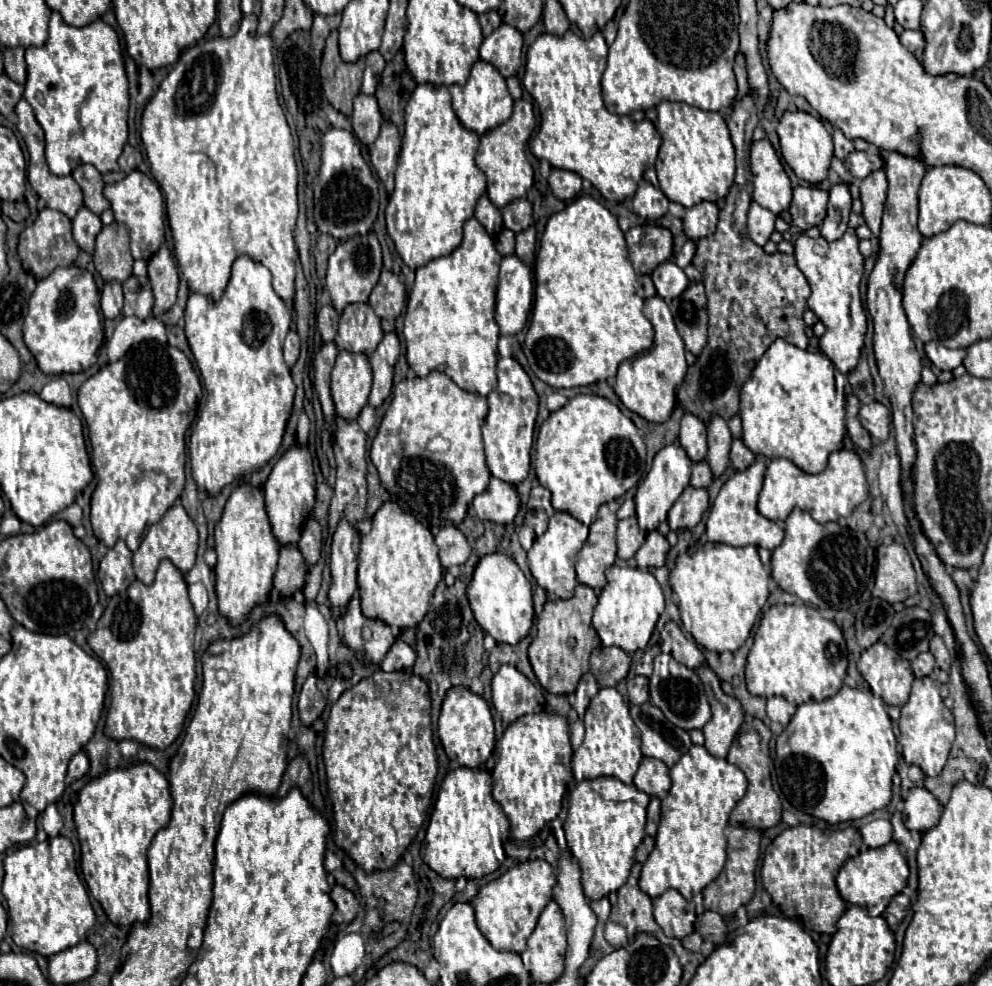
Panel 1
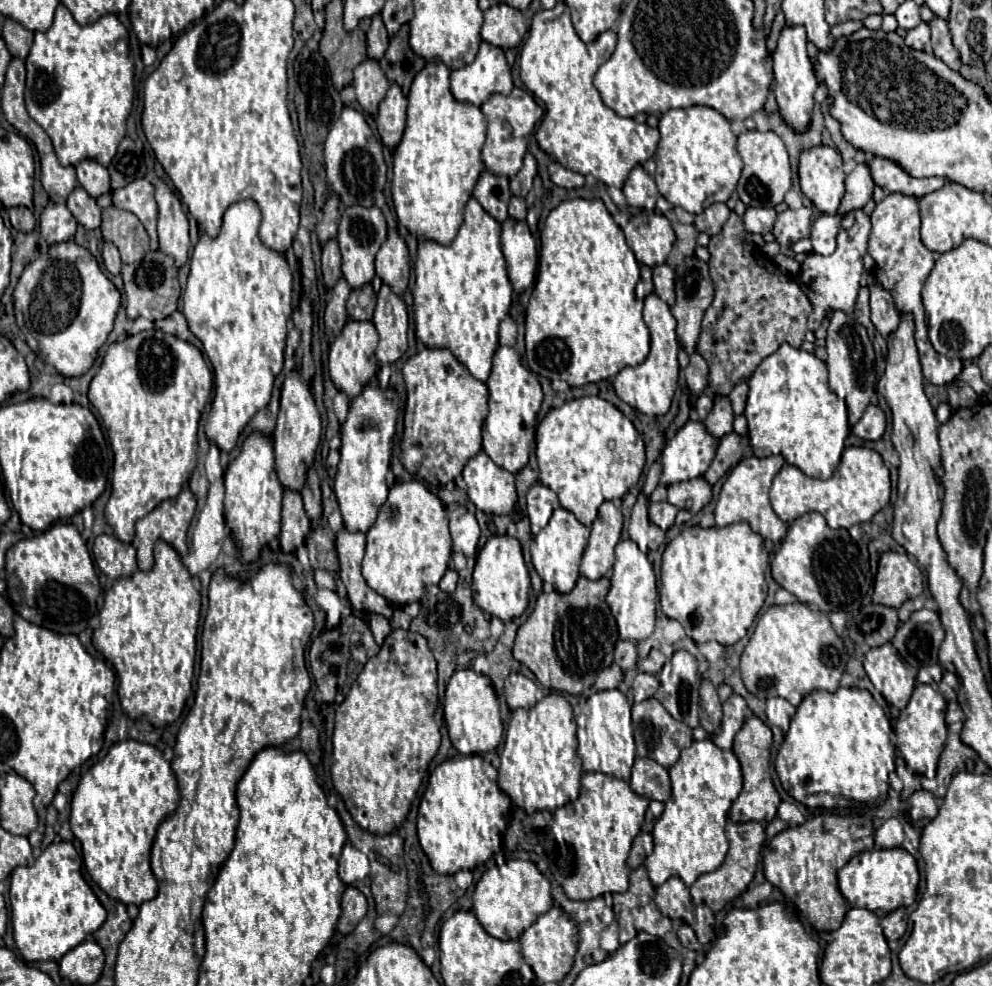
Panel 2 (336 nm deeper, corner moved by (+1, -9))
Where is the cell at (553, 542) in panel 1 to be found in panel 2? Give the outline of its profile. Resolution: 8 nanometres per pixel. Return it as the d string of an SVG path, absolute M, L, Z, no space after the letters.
M563 507L553 511L547 527L541 529L531 543L531 557L537 573L545 583L553 583L559 593L569 593L579 577L579 561L589 539L589 529L575 519L575 515Z

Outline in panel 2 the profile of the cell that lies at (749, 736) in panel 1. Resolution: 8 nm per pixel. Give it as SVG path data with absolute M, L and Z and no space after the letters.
M751 715L745 725L741 727L741 731L737 733L735 741L733 741L733 753L737 755L739 763L741 763L741 771L743 771L743 791L739 793L739 797L733 801L729 817L737 823L741 821L759 821L759 823L769 823L775 813L777 807L781 803L779 793L773 787L771 781L771 773L769 773L769 751L771 751L771 743L773 743L773 735L771 729L755 715Z

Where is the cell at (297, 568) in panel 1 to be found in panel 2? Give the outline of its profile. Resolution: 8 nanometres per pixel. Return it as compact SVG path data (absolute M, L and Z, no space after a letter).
M287 489L283 495L283 513L281 513L281 533L279 543L285 553L295 551L311 531L311 519L307 517L299 491Z

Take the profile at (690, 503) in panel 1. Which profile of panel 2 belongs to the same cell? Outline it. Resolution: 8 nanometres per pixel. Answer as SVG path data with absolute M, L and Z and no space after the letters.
M695 477L689 481L673 483L667 487L669 503L679 509L687 509L691 513L701 511L711 501L711 485L703 477Z

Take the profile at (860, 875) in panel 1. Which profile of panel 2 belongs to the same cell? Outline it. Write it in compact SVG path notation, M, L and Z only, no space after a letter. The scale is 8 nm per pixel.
M903 847L895 849L873 849L855 855L841 871L839 871L839 891L849 901L851 907L863 907L879 917L895 911L897 907L907 907L917 897L919 885L919 869L911 853Z

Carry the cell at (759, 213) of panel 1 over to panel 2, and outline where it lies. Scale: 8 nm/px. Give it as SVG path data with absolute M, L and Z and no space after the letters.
M747 207L743 215L743 225L749 233L769 233L775 223L775 209L773 207Z

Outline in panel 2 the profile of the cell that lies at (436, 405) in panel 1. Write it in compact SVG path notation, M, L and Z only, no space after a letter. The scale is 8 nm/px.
M421 349L403 365L407 403L403 415L401 463L433 487L461 475L465 461L481 451L481 427L487 417L487 385L475 379L449 349Z

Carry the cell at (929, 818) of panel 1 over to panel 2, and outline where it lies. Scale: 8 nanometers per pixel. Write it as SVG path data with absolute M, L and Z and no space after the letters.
M919 789L909 797L909 817L913 823L929 823L939 811L937 799L933 793Z

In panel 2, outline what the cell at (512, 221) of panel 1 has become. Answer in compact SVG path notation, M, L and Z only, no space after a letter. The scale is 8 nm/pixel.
M527 151L525 159L523 159L523 167L519 169L519 173L515 177L511 177L511 189L513 189L513 195L519 195L519 197L525 197L533 185L533 177L537 175L537 161L535 157Z

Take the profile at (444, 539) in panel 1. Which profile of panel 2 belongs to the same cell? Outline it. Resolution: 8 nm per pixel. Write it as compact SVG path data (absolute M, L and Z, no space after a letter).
M457 505L449 511L449 529L453 539L453 551L461 551L467 557L477 551L479 525L475 515L467 511L467 507Z

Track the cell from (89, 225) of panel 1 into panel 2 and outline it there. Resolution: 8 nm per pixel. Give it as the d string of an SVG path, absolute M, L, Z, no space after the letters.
M83 187L73 189L73 193L67 197L67 207L73 217L87 229L97 229L101 225L101 209Z

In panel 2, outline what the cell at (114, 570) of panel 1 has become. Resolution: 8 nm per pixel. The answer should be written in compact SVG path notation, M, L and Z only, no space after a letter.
M97 535L93 543L93 557L99 569L111 579L129 577L137 571L133 545L119 541L115 535Z

